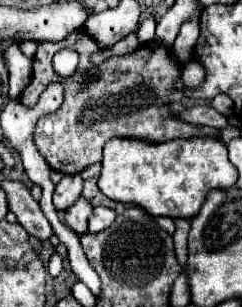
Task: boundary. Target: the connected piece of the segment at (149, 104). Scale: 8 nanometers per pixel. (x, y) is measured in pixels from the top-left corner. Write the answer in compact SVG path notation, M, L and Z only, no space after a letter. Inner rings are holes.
M84 30L72 32L66 40L60 42L38 44L38 52L32 64L32 80L22 90L20 102L32 108L38 104L40 92L46 90L52 82L60 82L64 86L62 106L56 112L42 116L34 130L34 142L52 170L58 170L62 174L80 174L84 168L102 160L100 152L104 144L116 136L164 142L174 138L218 134L218 130L214 128L186 124L184 120L178 120L172 112L166 112L166 108L172 108L172 102L164 92L174 92L182 74L182 66L170 48L152 40L140 44L130 54L110 56L102 64L94 64L92 56L100 52L104 50ZM62 48L72 48L80 54L78 70L70 78L60 78L52 70L52 56Z

